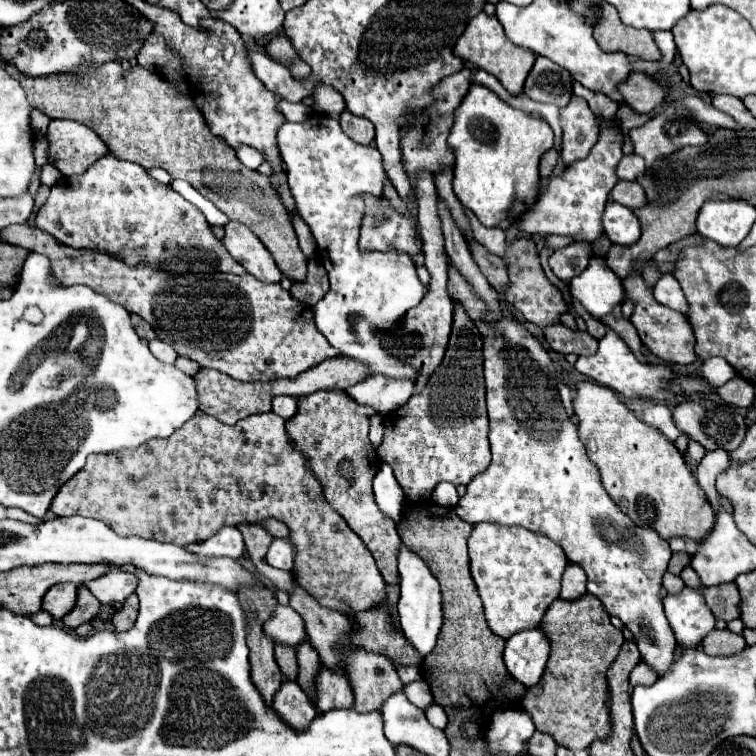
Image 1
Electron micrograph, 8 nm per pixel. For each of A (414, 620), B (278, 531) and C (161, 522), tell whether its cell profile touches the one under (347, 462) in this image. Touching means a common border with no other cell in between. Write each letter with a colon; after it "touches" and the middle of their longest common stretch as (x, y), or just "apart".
A: touches (397, 562)
B: apart
C: touches (331, 505)

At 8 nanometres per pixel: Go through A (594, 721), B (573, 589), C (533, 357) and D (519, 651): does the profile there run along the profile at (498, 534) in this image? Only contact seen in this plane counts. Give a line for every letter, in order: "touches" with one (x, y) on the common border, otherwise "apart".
A: touches (547, 610)
B: touches (561, 578)
C: touches (531, 531)
D: touches (521, 630)

